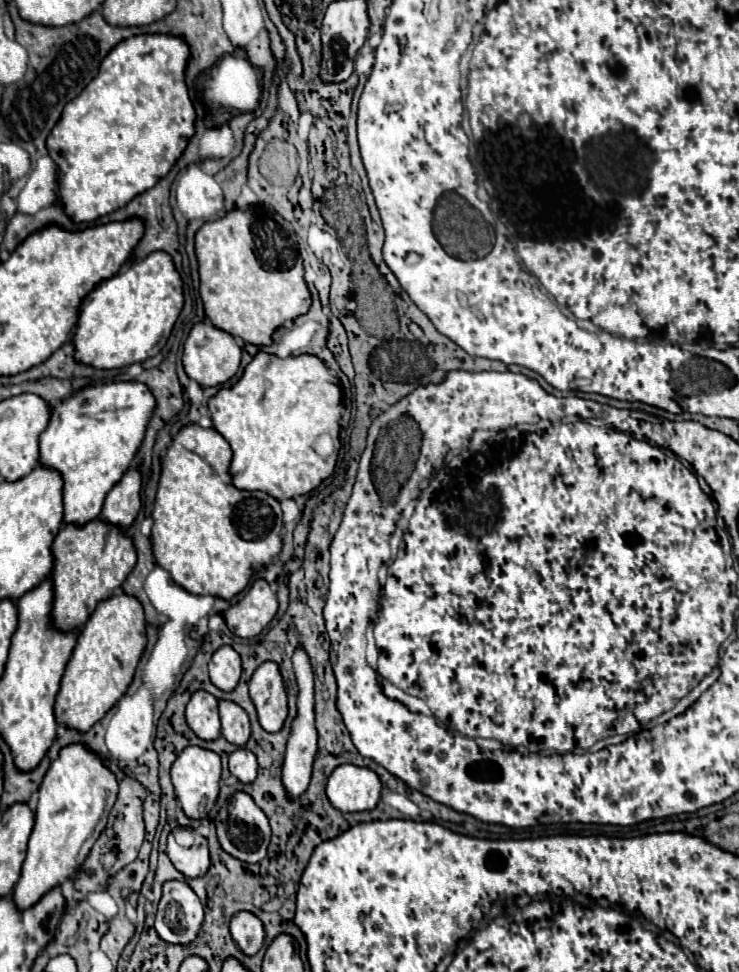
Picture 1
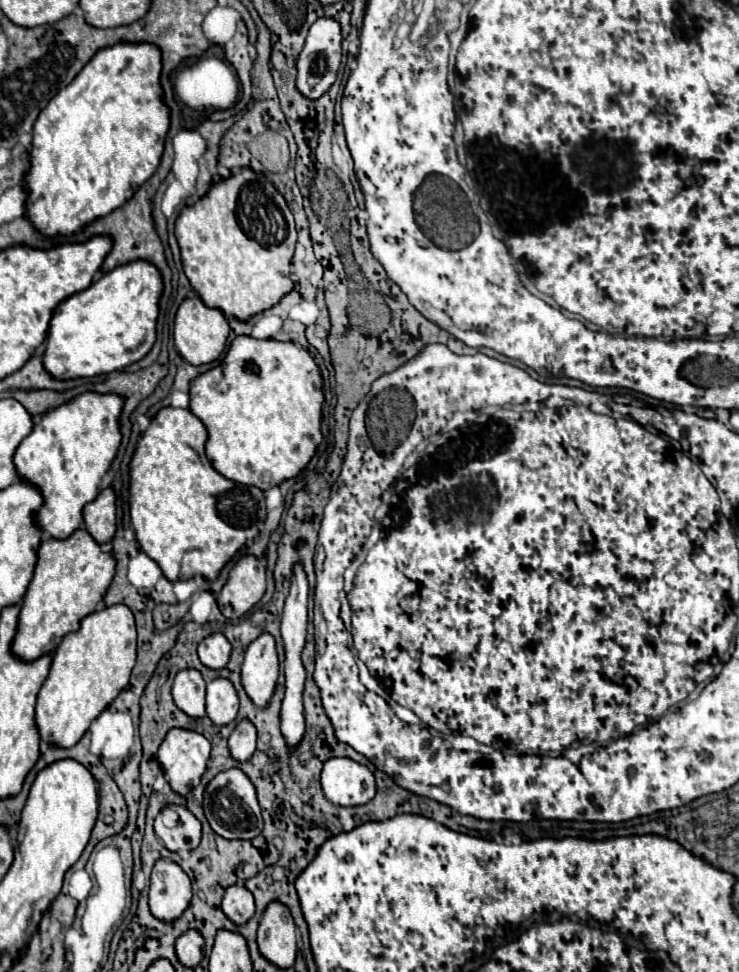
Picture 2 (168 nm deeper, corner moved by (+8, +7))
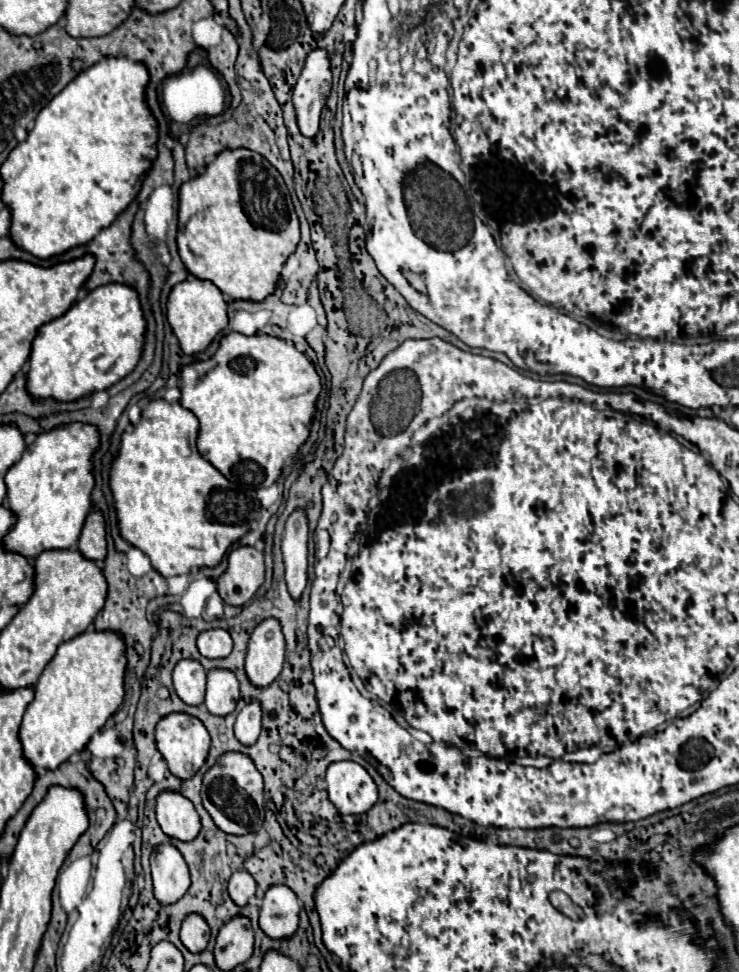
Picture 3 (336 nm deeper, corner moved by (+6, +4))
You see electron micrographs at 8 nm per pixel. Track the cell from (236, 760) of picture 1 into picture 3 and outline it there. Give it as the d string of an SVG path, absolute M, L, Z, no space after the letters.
M256 700L246 704L238 712L238 718L236 718L236 724L234 724L236 738L246 746L254 744L258 740L258 736L260 736L260 720L262 720L260 704L256 704Z

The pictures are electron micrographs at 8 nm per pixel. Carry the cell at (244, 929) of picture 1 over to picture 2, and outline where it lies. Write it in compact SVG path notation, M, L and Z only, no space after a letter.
M244 885L228 887L226 893L224 893L224 899L222 899L222 911L236 925L248 923L254 915L254 897L252 897L252 893Z

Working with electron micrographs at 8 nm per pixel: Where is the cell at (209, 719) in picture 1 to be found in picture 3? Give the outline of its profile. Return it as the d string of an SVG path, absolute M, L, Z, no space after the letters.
M180 660L172 672L176 694L190 706L204 702L206 670L198 660Z

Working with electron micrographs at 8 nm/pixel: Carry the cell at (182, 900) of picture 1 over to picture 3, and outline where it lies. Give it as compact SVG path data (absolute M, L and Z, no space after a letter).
M160 844L150 854L154 896L160 904L178 902L190 888L190 872L174 844Z

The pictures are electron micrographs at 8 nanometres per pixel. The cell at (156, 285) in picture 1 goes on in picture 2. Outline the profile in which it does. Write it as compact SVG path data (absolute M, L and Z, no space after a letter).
M130 261L130 265L120 265L88 289L62 301L50 321L46 371L58 379L76 379L118 371L140 361L156 339L162 289L160 269L146 265L146 261Z

